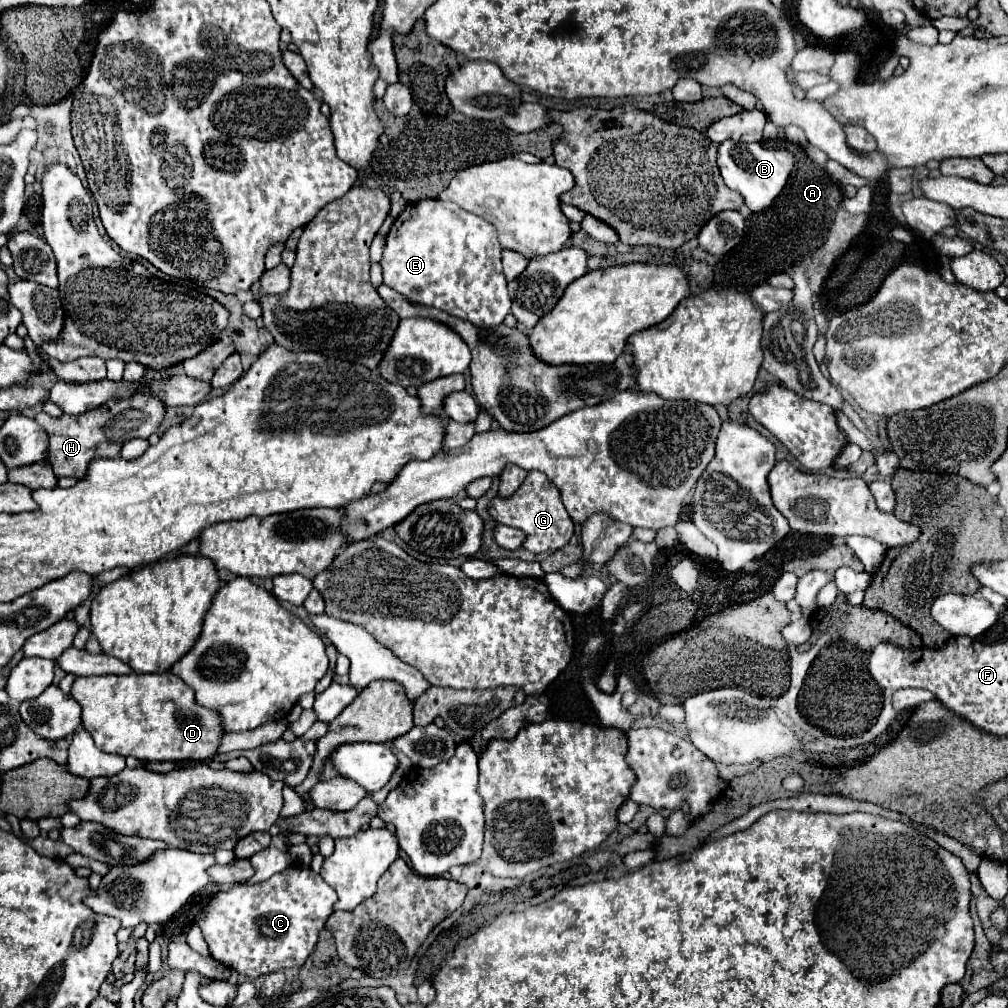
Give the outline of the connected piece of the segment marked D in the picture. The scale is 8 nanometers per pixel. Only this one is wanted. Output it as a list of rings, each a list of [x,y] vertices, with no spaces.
[[[152,673],[152,675],[98,675],[98,677],[76,677],[70,695],[82,707],[82,725],[92,735],[98,749],[106,753],[118,753],[122,757],[136,757],[140,761],[198,761],[212,757],[224,735],[218,713],[194,705],[192,689],[180,681],[174,673]]]

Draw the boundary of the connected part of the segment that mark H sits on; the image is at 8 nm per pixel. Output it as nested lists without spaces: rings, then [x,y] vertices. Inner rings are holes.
[[[146,369],[146,377],[140,379],[140,389],[132,393],[130,397],[120,397],[114,401],[106,401],[106,405],[98,409],[90,409],[82,415],[60,415],[50,417],[44,411],[36,415],[36,421],[46,429],[50,437],[50,449],[48,449],[48,461],[56,473],[56,477],[78,477],[82,479],[88,471],[88,465],[92,459],[98,457],[118,457],[122,443],[130,441],[134,437],[148,439],[156,429],[160,427],[166,405],[160,397],[154,397],[148,391],[150,381],[166,381],[170,379],[168,369]]]

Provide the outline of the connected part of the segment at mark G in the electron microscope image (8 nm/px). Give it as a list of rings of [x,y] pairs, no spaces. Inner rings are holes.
[[[528,471],[524,483],[518,487],[518,491],[510,499],[490,499],[488,501],[488,513],[496,523],[516,527],[524,531],[526,539],[522,547],[530,553],[544,553],[544,551],[558,551],[562,549],[570,537],[574,535],[574,523],[570,521],[570,515],[566,513],[560,493],[554,483],[542,473],[542,471]]]

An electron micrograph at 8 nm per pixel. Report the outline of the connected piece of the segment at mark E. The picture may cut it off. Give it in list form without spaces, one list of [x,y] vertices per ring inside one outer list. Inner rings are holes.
[[[424,199],[408,203],[404,211],[396,217],[386,237],[380,267],[384,283],[406,295],[410,301],[442,309],[448,315],[466,319],[478,327],[496,327],[506,319],[512,305],[502,273],[500,253],[502,247],[498,243],[496,229],[486,219],[458,207],[456,203],[448,203],[442,199]]]

